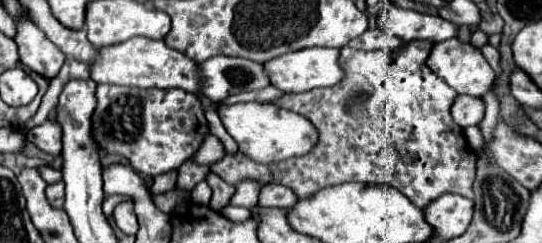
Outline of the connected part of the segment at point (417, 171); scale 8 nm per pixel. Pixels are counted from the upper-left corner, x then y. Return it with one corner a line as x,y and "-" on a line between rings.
413,40
403,44
399,50
349,50
341,48
343,80
331,88
313,88
301,94
283,94
273,104
279,108
305,116
319,132
317,144
303,156
287,158
273,164
259,164
247,158
241,150
227,154
209,166
213,174
223,178
227,184
239,184
243,180
257,180
263,184
281,184
291,188
297,196
309,196
317,190
341,182
363,182
363,184
389,184
401,190
415,206
425,208
431,200
441,194
459,194
473,198
473,180
477,172
477,154
467,148
463,130
451,120
449,108
455,102
457,92
449,90
441,78
425,66
431,54
433,42

